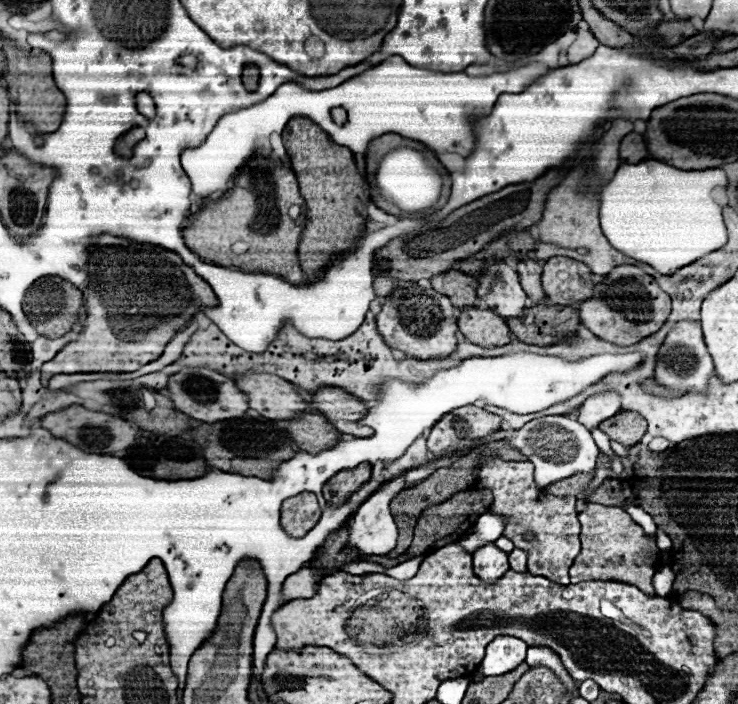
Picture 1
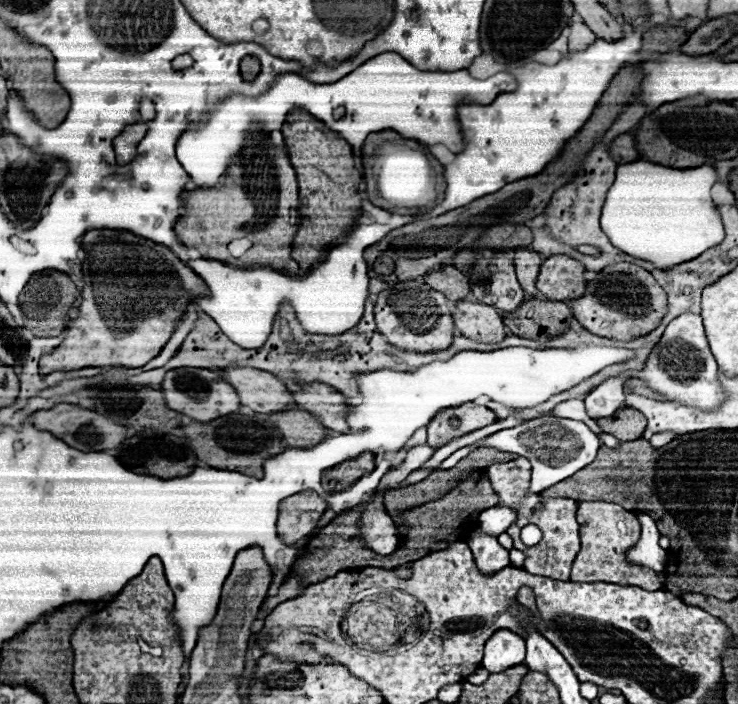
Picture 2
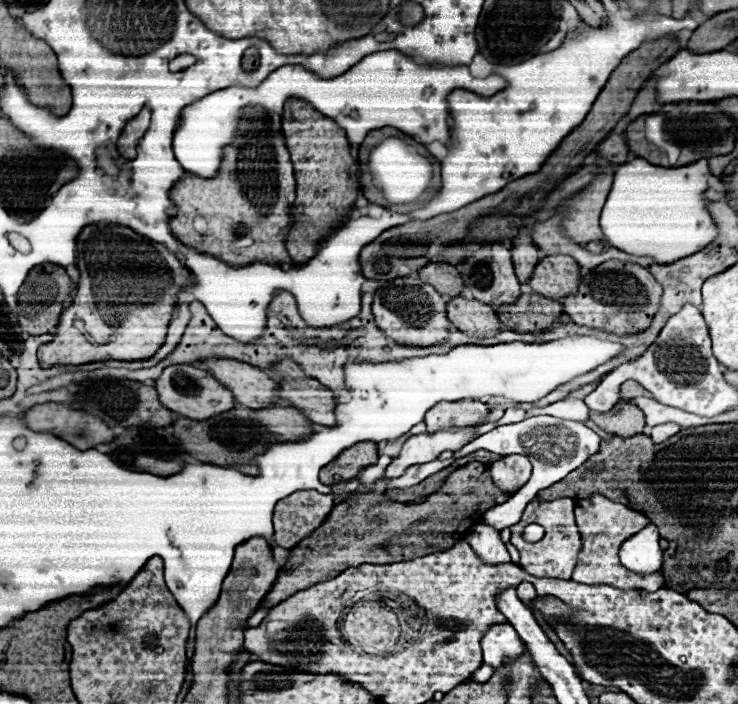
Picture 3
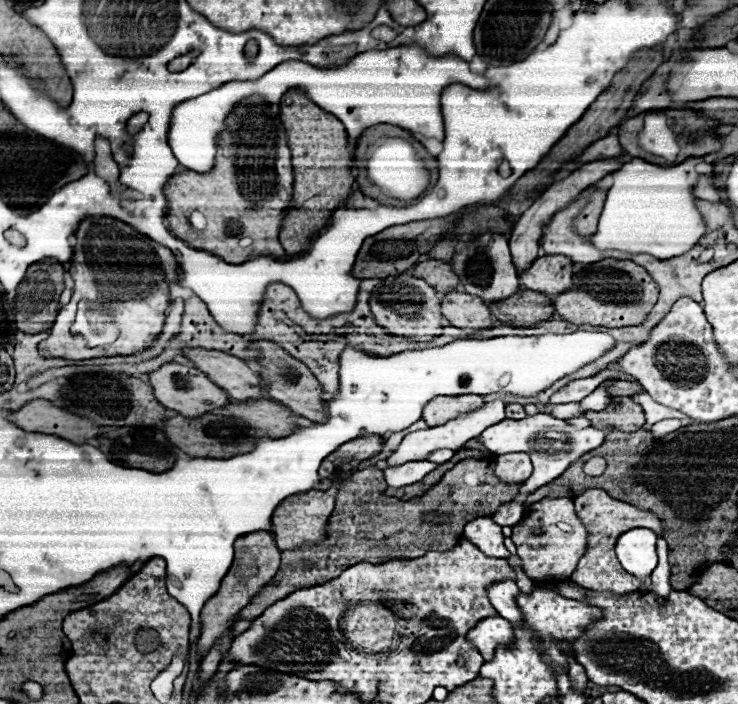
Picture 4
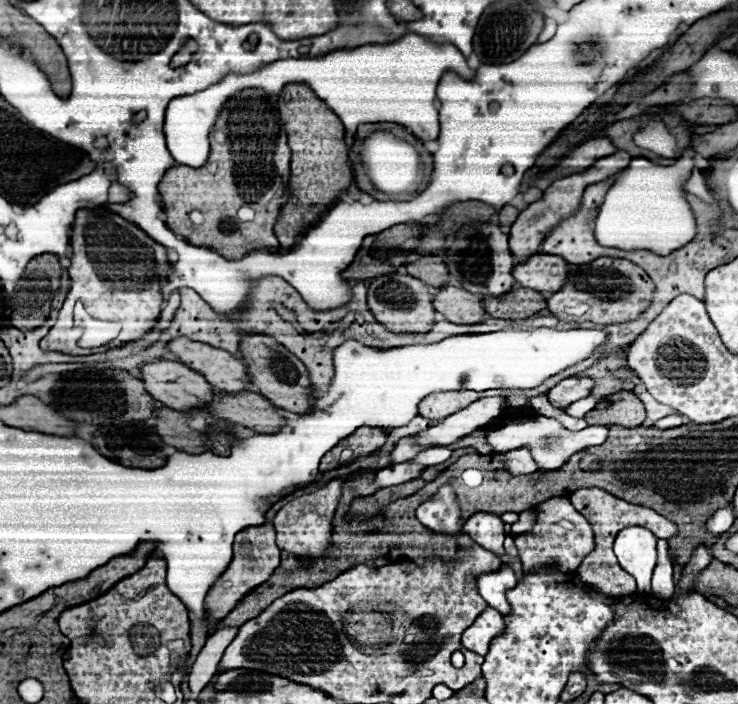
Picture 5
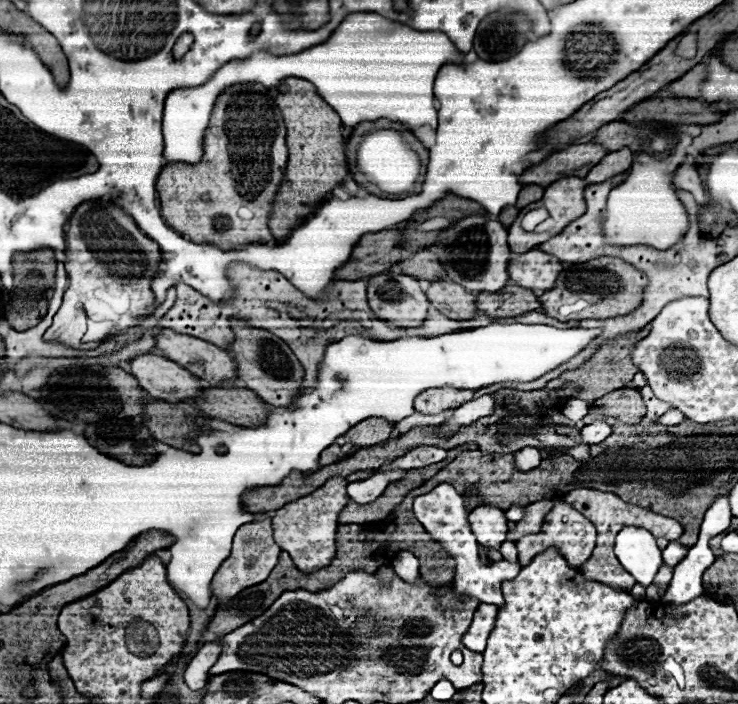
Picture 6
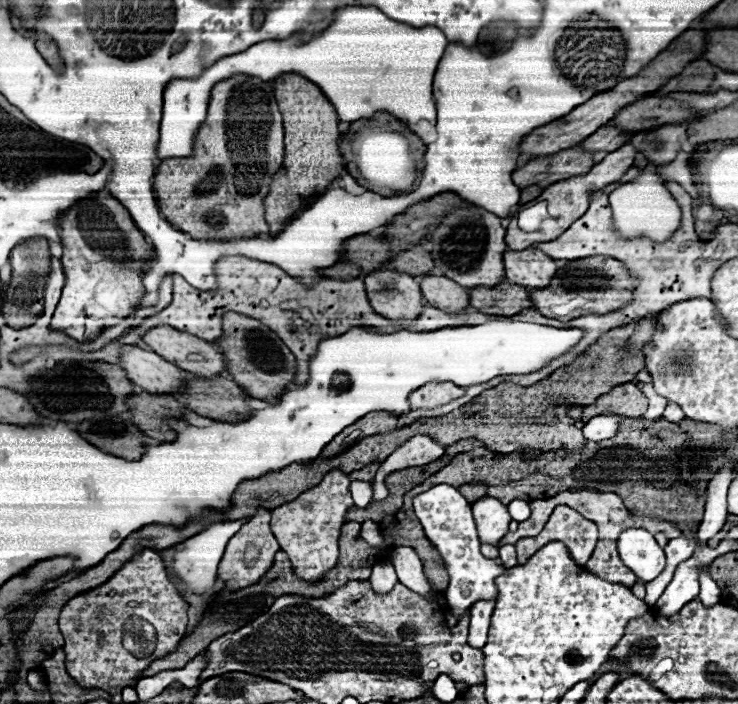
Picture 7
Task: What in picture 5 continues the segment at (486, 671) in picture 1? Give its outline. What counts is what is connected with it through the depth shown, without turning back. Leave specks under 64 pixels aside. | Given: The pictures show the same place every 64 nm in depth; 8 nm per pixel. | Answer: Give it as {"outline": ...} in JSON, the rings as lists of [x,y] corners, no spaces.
{"outline":[[[486,608],[470,626],[470,630],[466,630],[462,634],[462,646],[466,646],[468,650],[474,650],[476,654],[486,654],[490,640],[500,634],[504,630],[504,620],[502,614],[498,614],[498,610],[494,608]]]}

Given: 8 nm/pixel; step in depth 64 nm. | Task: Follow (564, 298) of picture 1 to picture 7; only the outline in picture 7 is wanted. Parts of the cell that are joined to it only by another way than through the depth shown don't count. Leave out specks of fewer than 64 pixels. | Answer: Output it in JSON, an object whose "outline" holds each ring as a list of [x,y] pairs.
{"outline":[[[526,248],[518,252],[508,250],[504,254],[504,272],[510,284],[546,288],[550,284],[552,274],[556,272],[556,264],[550,256],[536,248]]]}

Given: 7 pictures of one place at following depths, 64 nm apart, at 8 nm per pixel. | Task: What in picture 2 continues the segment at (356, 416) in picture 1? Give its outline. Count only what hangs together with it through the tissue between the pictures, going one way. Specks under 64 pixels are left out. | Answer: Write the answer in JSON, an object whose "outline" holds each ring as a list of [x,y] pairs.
{"outline":[[[298,384],[298,390],[292,392],[298,408],[314,414],[326,428],[332,428],[336,432],[348,432],[346,428],[346,402],[344,396],[326,386],[326,384]]]}

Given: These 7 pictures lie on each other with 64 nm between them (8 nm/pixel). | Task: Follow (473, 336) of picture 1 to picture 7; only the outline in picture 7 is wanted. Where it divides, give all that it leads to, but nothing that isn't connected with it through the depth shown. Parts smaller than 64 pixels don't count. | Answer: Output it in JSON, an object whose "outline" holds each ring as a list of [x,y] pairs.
{"outline":[[[434,274],[422,276],[420,280],[422,296],[430,306],[438,306],[446,312],[460,312],[468,306],[468,290],[454,280]]]}

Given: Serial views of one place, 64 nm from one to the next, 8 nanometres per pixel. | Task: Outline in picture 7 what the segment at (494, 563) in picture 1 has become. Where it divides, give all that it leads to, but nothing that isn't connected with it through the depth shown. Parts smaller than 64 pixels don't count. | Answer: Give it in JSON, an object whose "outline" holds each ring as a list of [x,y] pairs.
{"outline":[[[482,496],[480,500],[476,500],[472,504],[472,514],[478,526],[480,542],[492,546],[496,546],[504,538],[504,534],[508,532],[508,524],[512,520],[508,514],[508,506],[502,504],[498,498],[490,496]]]}

